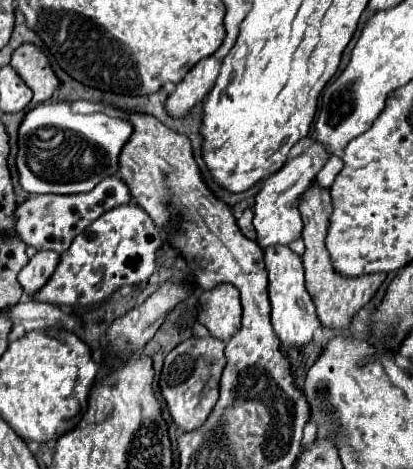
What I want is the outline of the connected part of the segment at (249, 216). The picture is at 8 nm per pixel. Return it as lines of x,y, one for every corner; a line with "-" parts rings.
245,209
241,219
237,221
237,225
241,227
241,233
247,237
247,239
255,239
255,229
253,229
253,211
251,209

